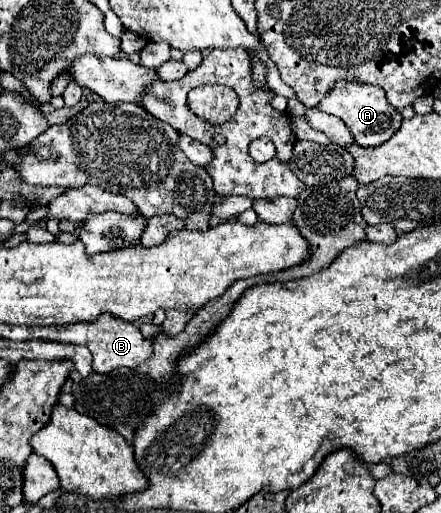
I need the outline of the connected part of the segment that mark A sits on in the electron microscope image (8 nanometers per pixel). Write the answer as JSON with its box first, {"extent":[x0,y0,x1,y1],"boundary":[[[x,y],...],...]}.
{"extent":[318,83,402,147],"boundary":[[[338,83],[336,89],[318,105],[320,111],[336,115],[350,129],[354,143],[360,147],[378,147],[386,143],[402,123],[402,115],[386,101],[384,89],[362,83]]]}

